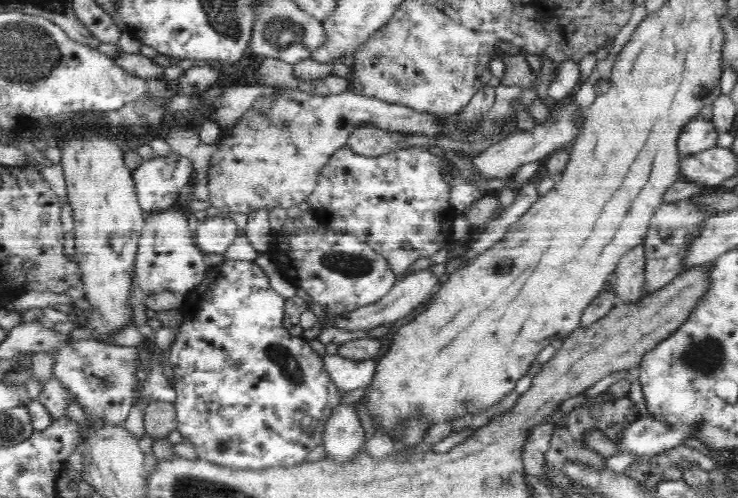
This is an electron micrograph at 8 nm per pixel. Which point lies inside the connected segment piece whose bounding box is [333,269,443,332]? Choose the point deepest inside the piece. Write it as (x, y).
(406, 295)

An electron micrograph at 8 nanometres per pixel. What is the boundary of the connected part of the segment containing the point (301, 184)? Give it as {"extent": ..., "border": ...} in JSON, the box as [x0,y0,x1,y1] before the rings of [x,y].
{"extent":[207,88,478,216],"border":[[[284,88],[282,94],[272,100],[274,104],[270,106],[270,110],[248,110],[244,113],[242,118],[239,118],[231,127],[226,131],[226,136],[223,136],[218,140],[218,147],[216,152],[212,155],[210,163],[210,168],[208,168],[208,184],[207,187],[210,188],[210,198],[211,206],[214,208],[219,208],[223,215],[227,216],[227,213],[234,212],[234,214],[252,214],[254,210],[260,210],[260,208],[265,208],[266,210],[274,210],[274,208],[292,208],[292,206],[302,205],[308,197],[311,196],[312,190],[316,188],[318,184],[320,170],[323,169],[323,166],[327,164],[328,160],[332,154],[338,152],[339,149],[342,149],[348,142],[348,138],[352,133],[355,132],[355,129],[358,129],[362,125],[374,125],[382,130],[388,130],[393,133],[403,133],[403,134],[426,134],[430,138],[442,138],[442,137],[451,137],[455,138],[454,140],[461,140],[463,137],[467,137],[469,134],[476,130],[478,123],[475,127],[468,129],[456,129],[453,130],[454,119],[451,121],[437,120],[437,117],[434,116],[423,116],[421,113],[417,113],[414,109],[409,109],[407,106],[402,106],[401,104],[390,104],[389,102],[384,102],[376,98],[365,97],[362,94],[356,94],[352,90],[346,90],[342,94],[330,94],[326,96],[320,95],[311,95],[304,93],[298,89]]]}

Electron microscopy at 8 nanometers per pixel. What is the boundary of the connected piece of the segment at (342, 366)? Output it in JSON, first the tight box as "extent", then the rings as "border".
{"extent":[323,354,377,393],"border":[[[334,354],[324,355],[323,361],[332,382],[341,393],[367,387],[376,374],[377,363],[373,359],[356,362]]]}

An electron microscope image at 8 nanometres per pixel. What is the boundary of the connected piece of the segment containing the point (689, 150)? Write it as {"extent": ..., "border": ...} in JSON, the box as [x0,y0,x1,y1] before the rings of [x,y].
{"extent":[679,116,719,157],"border":[[[702,116],[695,117],[679,134],[679,153],[682,157],[694,157],[704,150],[714,149],[719,133],[711,121],[706,121]]]}

